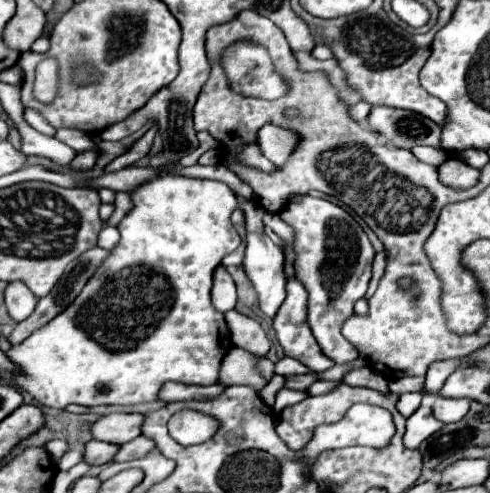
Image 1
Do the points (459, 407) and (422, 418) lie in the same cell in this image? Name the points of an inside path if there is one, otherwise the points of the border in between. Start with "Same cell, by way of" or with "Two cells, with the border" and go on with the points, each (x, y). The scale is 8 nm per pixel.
Two cells, with the border (437, 396), (437, 401), (433, 403), (433, 413), (435, 414), (435, 417), (439, 419), (439, 421), (442, 421), (444, 424)

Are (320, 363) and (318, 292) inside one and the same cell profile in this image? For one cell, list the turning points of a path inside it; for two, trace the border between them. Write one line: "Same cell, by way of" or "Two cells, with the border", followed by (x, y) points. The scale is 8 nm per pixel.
Two cells, with the border (294, 276), (305, 286), (309, 296), (307, 323), (313, 332), (313, 337), (317, 340), (323, 353), (336, 364)

